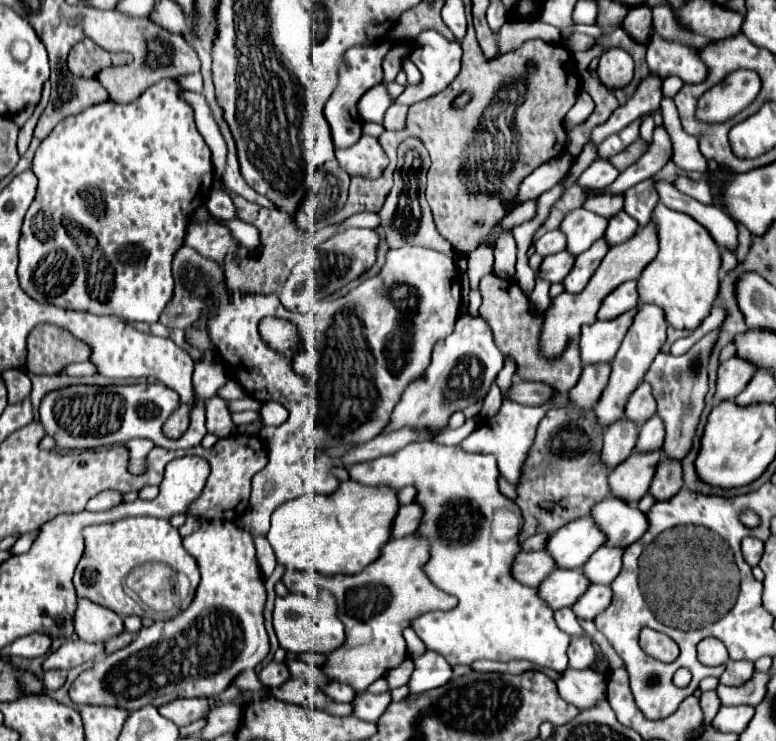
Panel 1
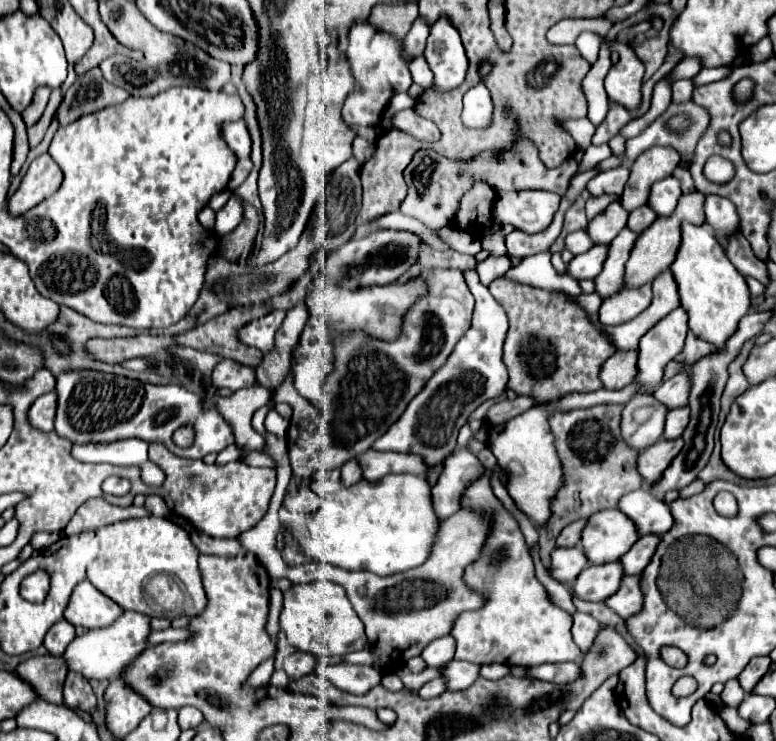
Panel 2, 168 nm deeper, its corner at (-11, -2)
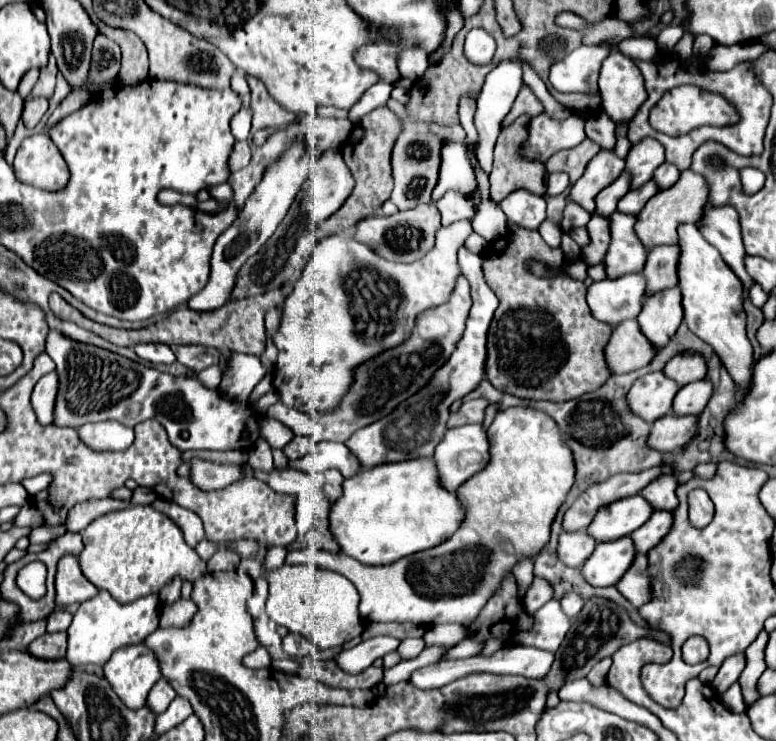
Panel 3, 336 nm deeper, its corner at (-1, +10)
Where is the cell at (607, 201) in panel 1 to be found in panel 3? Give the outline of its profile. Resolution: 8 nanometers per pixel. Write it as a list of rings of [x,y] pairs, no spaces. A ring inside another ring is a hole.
[[[644,138],[634,144],[628,158],[626,170],[632,174],[632,188],[640,188],[654,178],[654,170],[664,162],[664,146],[654,138]]]

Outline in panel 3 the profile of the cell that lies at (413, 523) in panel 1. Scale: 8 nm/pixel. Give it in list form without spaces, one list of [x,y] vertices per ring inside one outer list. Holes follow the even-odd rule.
[[[466,424],[462,428],[452,428],[446,432],[444,440],[436,446],[434,454],[440,482],[448,490],[456,490],[462,486],[468,478],[472,478],[476,472],[480,472],[490,462],[490,438],[482,424]]]

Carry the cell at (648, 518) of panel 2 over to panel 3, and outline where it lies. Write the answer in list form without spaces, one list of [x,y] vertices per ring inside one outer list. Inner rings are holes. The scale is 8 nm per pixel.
[[[672,472],[672,474],[662,474],[656,480],[652,480],[640,494],[646,500],[650,500],[650,504],[656,510],[674,510],[678,506],[676,488],[678,488],[678,478]]]

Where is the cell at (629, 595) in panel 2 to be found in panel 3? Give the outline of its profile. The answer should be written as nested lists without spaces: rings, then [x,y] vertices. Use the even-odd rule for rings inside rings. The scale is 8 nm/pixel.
[[[638,554],[634,560],[634,566],[630,566],[628,574],[622,576],[622,580],[616,584],[616,588],[636,606],[644,606],[652,598],[652,584],[648,574],[648,556]]]

